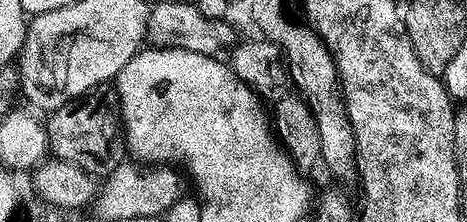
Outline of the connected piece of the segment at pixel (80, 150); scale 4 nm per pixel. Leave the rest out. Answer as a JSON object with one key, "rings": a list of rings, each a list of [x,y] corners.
{"rings":[[[92,91],[82,97],[65,103],[59,109],[50,110],[46,118],[47,148],[56,161],[64,161],[90,174],[92,178],[103,179],[114,171],[117,164],[115,148],[121,145],[121,122],[116,106],[111,105],[98,92]]]}

